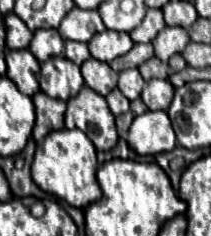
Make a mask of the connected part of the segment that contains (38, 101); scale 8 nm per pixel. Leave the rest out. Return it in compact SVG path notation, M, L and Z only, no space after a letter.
M39 92L33 96L33 104L35 104L35 114L37 114L33 138L37 142L41 142L49 132L65 128L65 124L63 124L63 116L65 116L65 108L67 108L65 102L49 98L47 94Z

